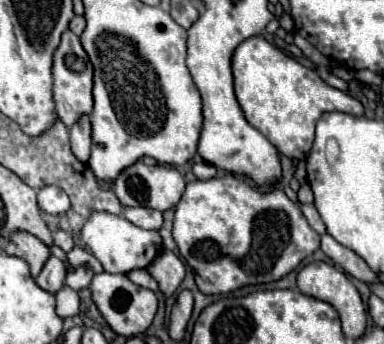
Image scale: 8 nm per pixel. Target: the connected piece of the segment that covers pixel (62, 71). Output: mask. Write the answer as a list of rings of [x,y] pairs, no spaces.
[[[66,30],[60,38],[60,44],[54,52],[54,64],[52,64],[52,80],[54,80],[54,104],[56,114],[66,126],[72,126],[82,112],[92,112],[92,66],[88,60],[88,54],[84,52],[78,36],[70,30]]]

